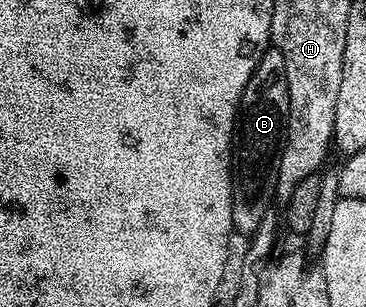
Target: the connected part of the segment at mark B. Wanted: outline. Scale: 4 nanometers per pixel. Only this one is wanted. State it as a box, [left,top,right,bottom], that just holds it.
[231,48,288,236]

